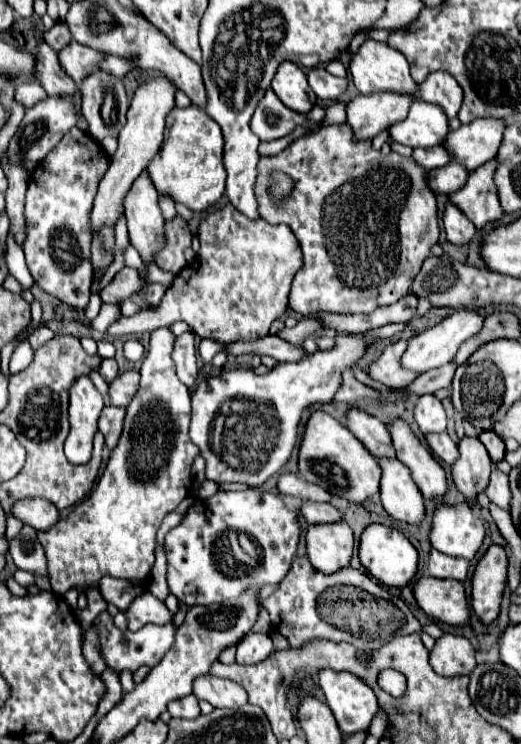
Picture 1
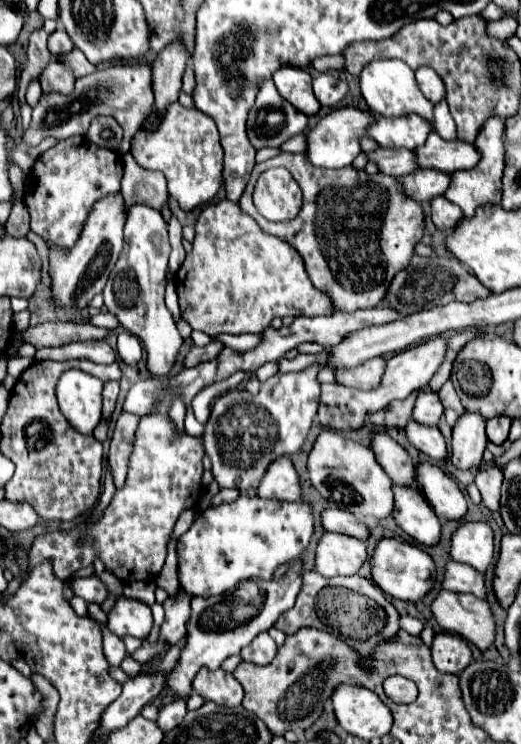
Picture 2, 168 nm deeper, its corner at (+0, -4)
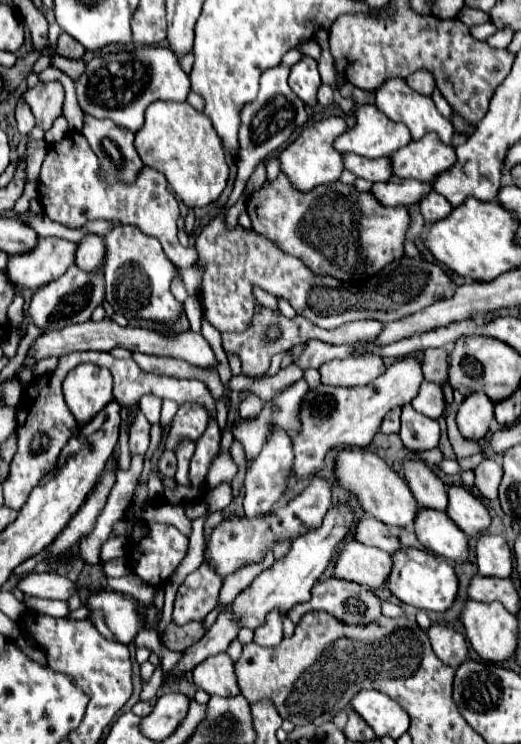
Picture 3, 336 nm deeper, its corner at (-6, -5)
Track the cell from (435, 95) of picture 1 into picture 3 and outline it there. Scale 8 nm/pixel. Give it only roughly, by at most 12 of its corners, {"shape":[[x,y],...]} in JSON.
{"shape":[[427,70],[405,78],[407,86],[423,96],[431,96],[435,78]]}

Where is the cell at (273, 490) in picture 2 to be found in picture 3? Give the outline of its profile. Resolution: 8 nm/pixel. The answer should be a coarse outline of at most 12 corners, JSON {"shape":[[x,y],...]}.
{"shape":[[273,426],[245,476],[245,518],[269,512],[289,480],[293,448]]}

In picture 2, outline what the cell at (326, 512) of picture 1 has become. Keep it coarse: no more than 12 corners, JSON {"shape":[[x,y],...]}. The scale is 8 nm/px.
{"shape":[[325,509],[321,525],[325,531],[369,537],[369,527],[343,509]]}

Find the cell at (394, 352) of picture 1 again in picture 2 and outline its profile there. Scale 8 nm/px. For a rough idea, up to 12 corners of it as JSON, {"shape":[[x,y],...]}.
{"shape":[[383,357],[359,369],[341,369],[337,381],[347,387],[375,389],[385,373]]}

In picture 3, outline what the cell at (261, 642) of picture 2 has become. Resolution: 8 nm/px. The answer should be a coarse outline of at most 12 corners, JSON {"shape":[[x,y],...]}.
{"shape":[[279,610],[265,616],[253,640],[261,646],[277,646],[283,638]]}

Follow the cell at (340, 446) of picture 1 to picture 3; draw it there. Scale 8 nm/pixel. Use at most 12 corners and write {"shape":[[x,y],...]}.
{"shape":[[345,448],[335,478],[387,526],[419,512],[409,486],[377,454]]}

